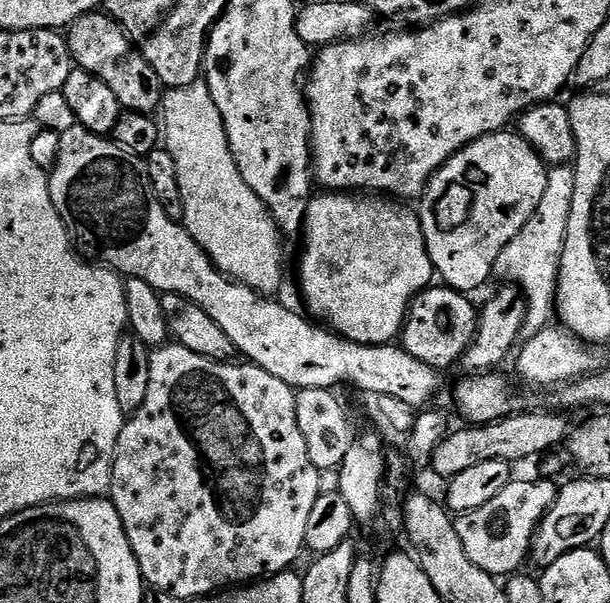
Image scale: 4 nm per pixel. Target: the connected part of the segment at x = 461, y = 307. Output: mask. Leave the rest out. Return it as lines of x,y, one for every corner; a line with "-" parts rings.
433,284
413,300
404,320
402,348
414,360
422,360
431,370
445,372
459,363
476,338
480,323
478,306
467,293
452,289
447,284

